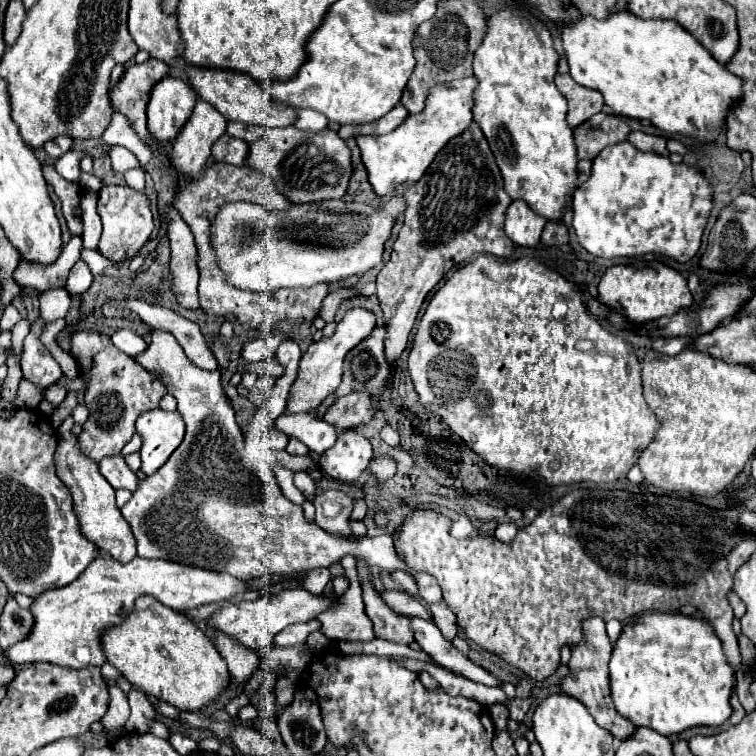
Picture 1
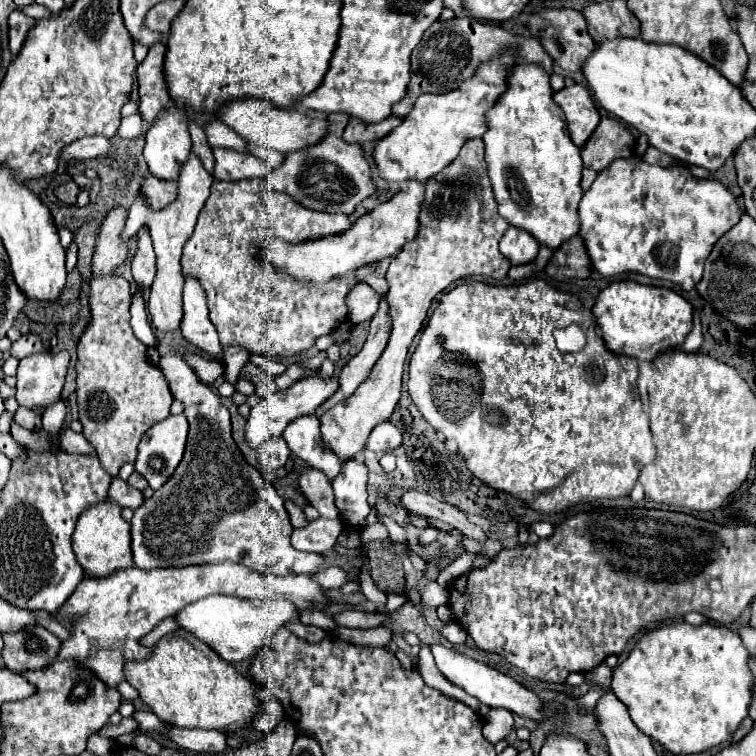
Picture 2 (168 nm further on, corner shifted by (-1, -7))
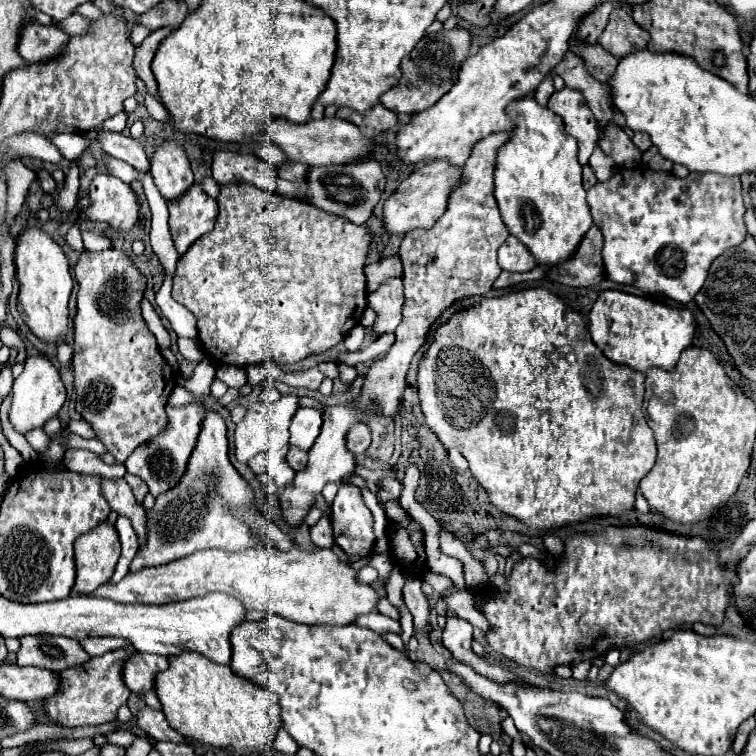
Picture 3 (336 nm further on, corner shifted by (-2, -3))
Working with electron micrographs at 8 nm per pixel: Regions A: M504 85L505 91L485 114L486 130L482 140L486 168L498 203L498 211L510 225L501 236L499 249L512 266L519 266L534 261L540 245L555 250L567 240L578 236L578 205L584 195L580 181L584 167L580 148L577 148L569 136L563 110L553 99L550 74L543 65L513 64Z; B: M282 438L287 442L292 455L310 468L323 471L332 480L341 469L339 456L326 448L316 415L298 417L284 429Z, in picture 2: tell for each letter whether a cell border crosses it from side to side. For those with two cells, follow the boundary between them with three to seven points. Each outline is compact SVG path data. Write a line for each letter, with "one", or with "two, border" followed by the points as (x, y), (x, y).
A: two, border (510, 226), (518, 226), (526, 230), (540, 244)
B: one

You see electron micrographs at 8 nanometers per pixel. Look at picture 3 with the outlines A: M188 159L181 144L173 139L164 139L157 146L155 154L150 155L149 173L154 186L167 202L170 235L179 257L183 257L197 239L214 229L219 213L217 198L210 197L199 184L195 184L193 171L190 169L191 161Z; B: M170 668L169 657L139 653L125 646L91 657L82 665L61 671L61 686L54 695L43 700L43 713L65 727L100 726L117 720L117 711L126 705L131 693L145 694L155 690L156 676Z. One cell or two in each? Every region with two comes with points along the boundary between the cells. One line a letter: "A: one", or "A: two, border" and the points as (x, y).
A: two, border (194, 183), (178, 199), (167, 202)
B: two, border (136, 652), (125, 661), (122, 671), (123, 681), (131, 692)

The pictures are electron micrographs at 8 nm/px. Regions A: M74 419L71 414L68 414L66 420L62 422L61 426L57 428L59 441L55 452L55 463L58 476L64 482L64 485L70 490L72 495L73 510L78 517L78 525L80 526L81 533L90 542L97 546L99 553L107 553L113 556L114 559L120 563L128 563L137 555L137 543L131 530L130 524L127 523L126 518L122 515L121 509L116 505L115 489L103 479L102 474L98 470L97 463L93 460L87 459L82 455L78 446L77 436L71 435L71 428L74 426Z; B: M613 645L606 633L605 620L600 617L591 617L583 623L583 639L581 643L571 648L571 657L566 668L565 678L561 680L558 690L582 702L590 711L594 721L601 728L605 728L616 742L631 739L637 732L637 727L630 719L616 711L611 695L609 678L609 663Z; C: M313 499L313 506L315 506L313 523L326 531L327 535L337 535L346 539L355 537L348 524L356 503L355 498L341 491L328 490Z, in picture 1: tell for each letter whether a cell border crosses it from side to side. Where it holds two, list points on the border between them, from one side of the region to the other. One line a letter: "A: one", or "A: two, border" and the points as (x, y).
A: one
B: one
C: one

